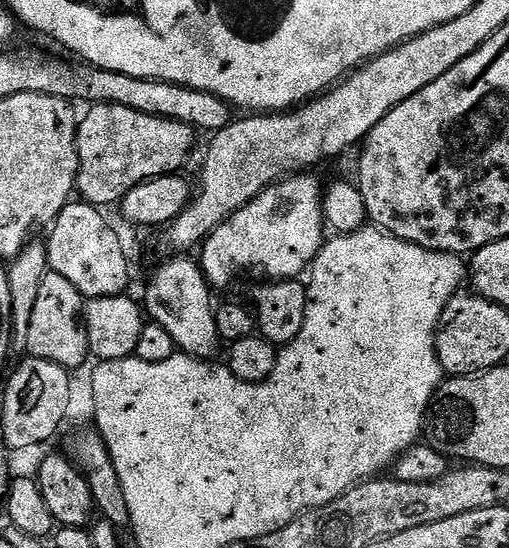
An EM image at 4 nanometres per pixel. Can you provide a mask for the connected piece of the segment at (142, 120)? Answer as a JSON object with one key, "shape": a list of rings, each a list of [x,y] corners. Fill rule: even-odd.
{"shape":[[[98,103],[83,112],[76,128],[76,149],[78,151],[78,177],[76,191],[83,202],[94,207],[108,209],[108,206],[119,204],[121,199],[130,193],[139,183],[148,179],[157,179],[163,175],[174,175],[181,170],[180,166],[192,155],[192,146],[198,138],[197,132],[186,123],[173,119],[163,119],[157,115],[138,113],[129,107],[113,103]]]}

